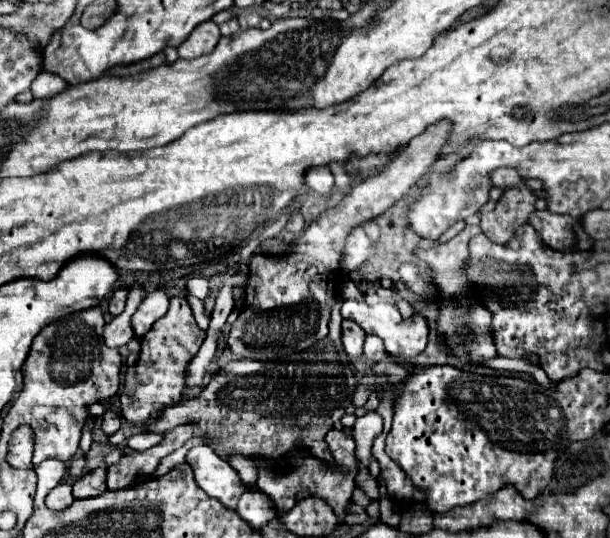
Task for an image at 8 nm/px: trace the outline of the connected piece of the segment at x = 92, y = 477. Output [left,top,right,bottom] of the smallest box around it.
[74,469,106,499]

